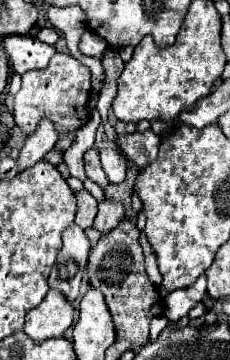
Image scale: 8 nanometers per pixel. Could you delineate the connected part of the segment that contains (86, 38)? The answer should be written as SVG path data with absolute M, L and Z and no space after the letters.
M86 31L80 39L80 51L88 57L96 57L96 59L102 59L104 57L104 51L108 49L108 43L102 41L96 33L92 31Z

